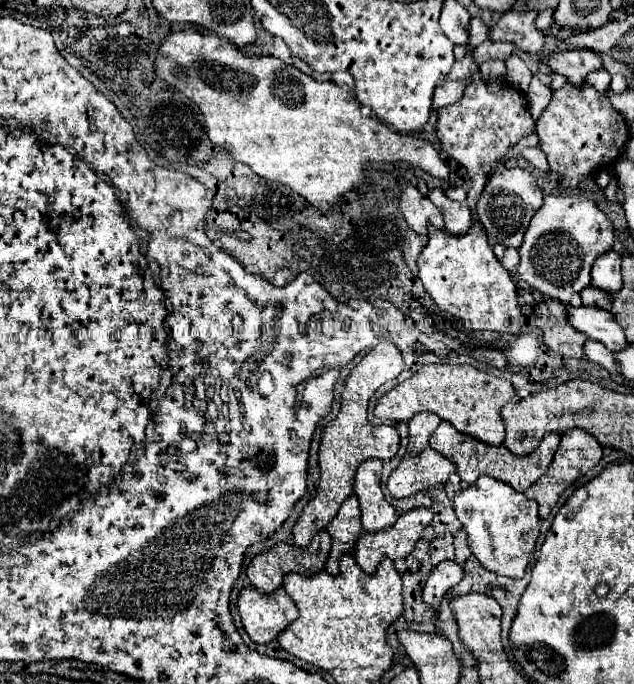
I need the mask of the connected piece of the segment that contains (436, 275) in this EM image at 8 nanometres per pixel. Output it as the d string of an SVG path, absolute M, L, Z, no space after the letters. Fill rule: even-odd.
M477 218L475 226L461 236L431 230L429 242L417 258L417 268L421 282L435 304L463 320L469 330L493 330L509 334L519 332L521 308L517 302L517 286L495 258L491 246L487 244L487 234Z

